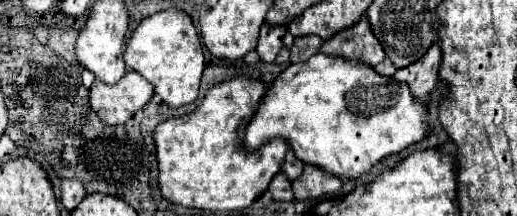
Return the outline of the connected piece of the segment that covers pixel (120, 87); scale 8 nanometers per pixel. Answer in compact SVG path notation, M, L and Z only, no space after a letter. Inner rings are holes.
M129 70L117 84L95 80L89 102L103 122L117 126L133 118L151 100L153 94L153 84L139 76L139 72Z

